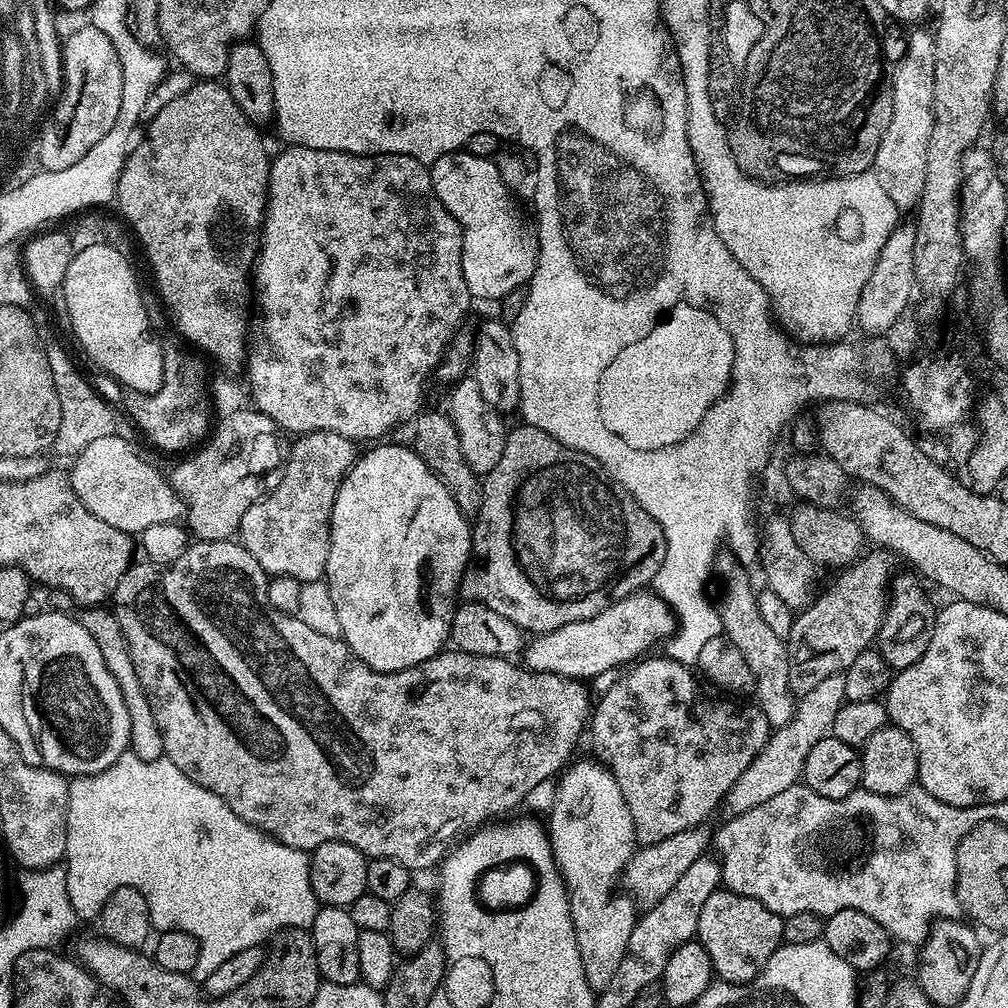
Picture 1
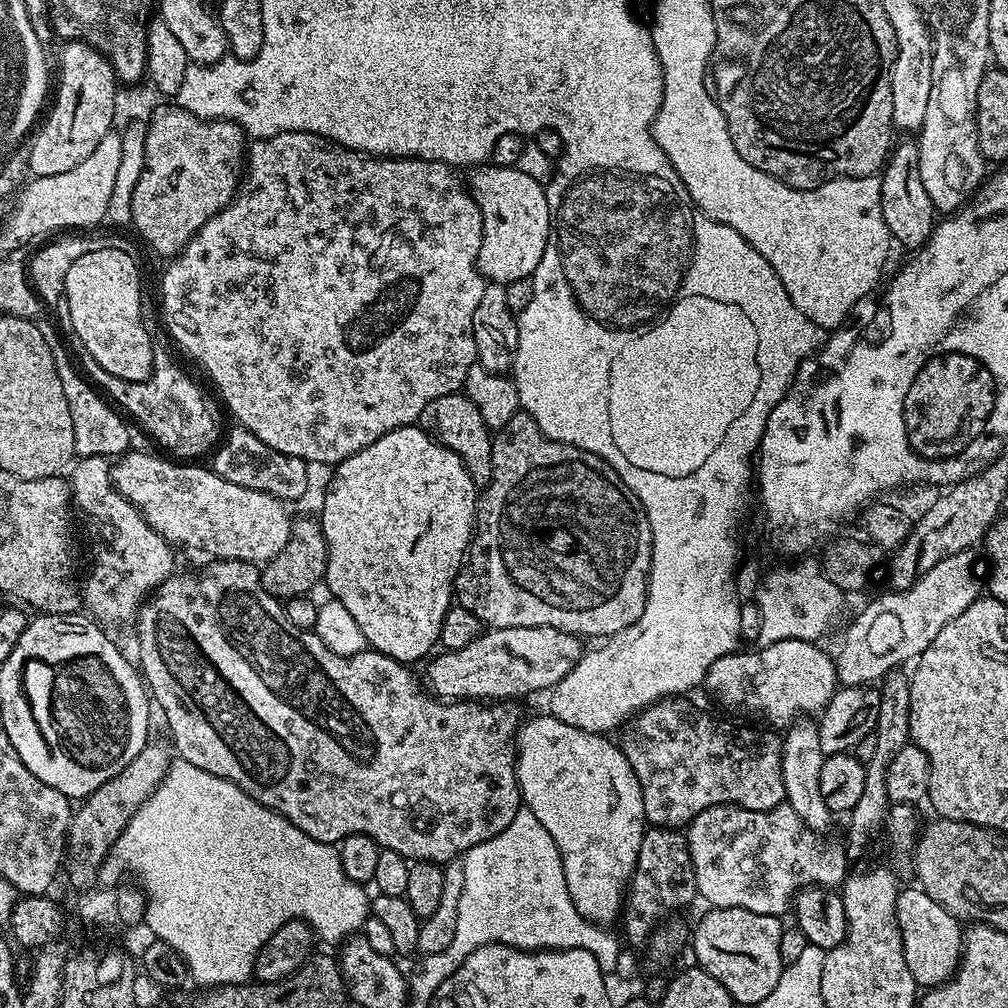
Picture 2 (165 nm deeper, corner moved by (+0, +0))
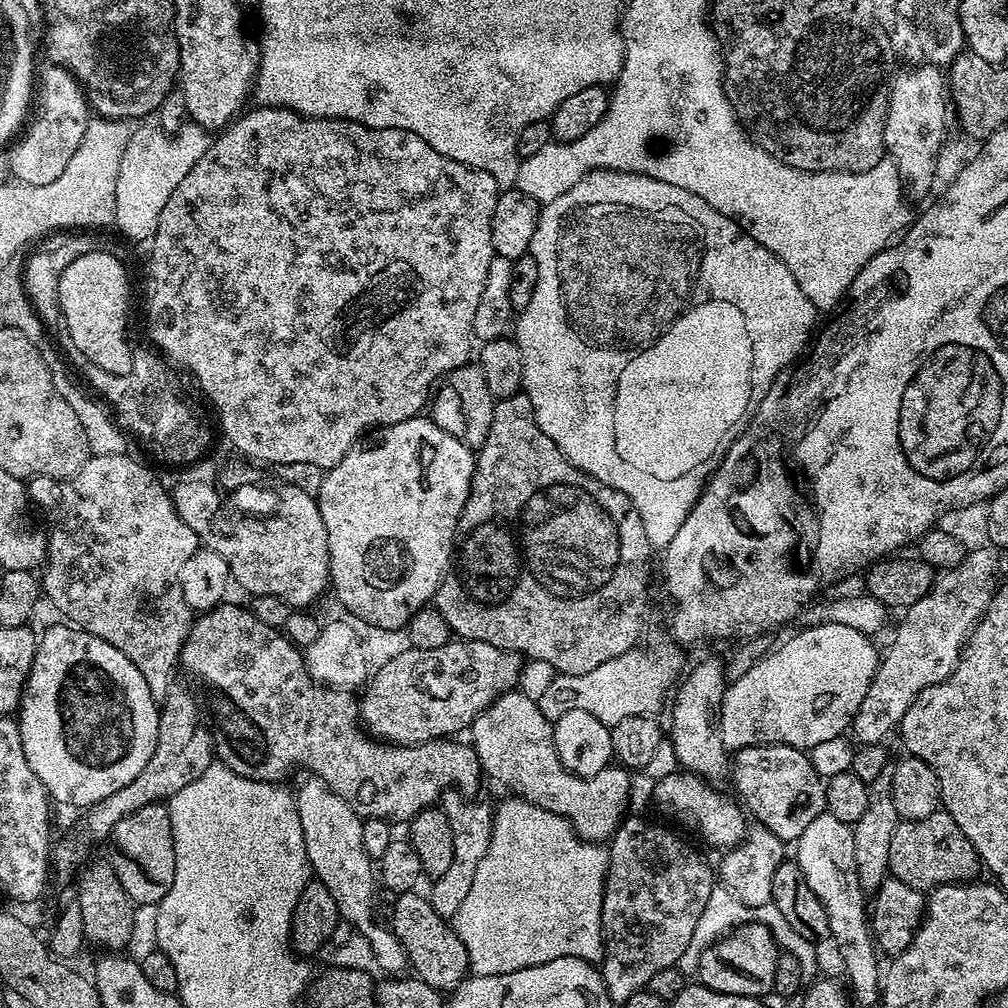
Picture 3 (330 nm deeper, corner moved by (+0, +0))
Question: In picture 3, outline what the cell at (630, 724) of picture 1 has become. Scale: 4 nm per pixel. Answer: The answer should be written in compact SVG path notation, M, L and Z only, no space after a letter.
M755 744L749 748L739 748L730 760L730 780L740 791L739 799L746 805L747 811L756 815L755 823L759 827L770 830L778 839L794 842L826 810L825 781L814 770L812 757L805 749L786 746L785 744Z

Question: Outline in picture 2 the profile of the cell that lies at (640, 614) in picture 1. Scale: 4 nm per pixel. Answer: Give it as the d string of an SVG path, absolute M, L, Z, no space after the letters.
M518 626L517 628L494 628L481 631L474 642L462 646L462 650L441 651L441 656L433 655L427 661L428 680L426 688L431 695L449 702L466 700L469 702L516 702L519 696L528 696L531 692L551 690L574 666L582 655L581 637L572 636L550 626Z

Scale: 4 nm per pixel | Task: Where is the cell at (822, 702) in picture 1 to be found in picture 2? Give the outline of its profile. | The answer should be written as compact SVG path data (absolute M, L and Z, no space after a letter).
M972 550L950 554L950 558L942 558L938 566L926 570L910 587L888 590L885 596L870 601L845 630L840 653L835 653L837 681L845 688L868 686L904 666L907 660L919 658L926 646L938 638L938 630L946 622L954 622L966 606L981 599L982 580L976 577L976 554Z

